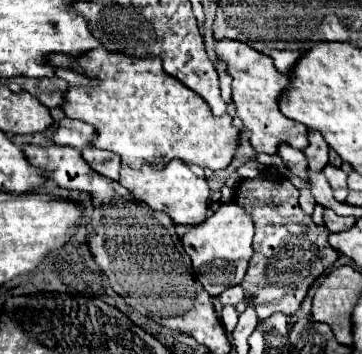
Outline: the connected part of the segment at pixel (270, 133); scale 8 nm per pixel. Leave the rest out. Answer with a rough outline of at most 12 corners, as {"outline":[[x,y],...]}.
{"outline":[[216,41],[234,77],[236,115],[258,153],[308,147],[308,127],[284,117],[290,77],[246,43]]}

